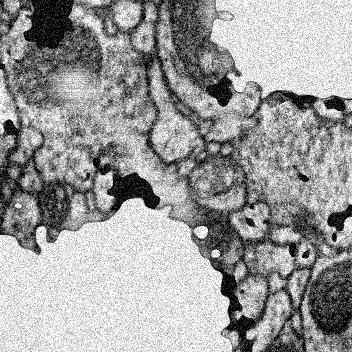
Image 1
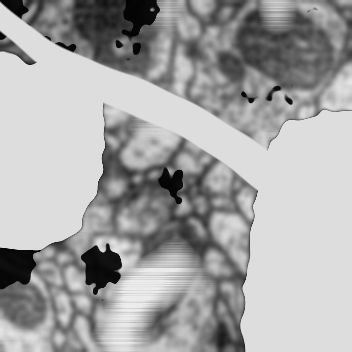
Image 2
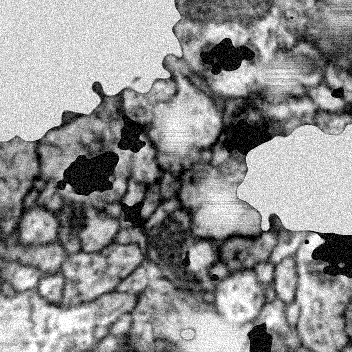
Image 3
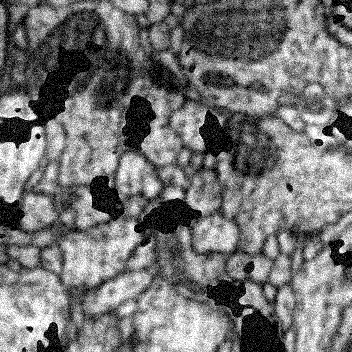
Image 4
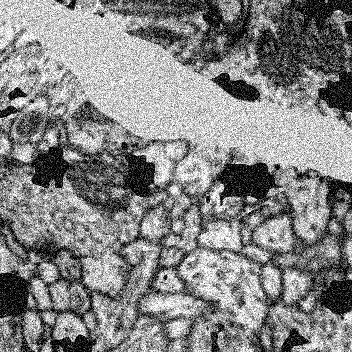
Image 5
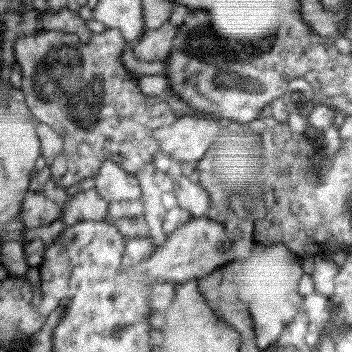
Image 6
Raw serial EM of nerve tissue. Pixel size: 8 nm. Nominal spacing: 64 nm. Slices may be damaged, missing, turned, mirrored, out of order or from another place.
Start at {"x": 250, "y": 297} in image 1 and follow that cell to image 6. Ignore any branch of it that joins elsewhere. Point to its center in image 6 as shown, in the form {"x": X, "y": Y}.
{"x": 271, "y": 311}

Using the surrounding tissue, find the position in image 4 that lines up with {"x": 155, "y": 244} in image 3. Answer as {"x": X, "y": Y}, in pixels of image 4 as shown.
{"x": 160, "y": 255}

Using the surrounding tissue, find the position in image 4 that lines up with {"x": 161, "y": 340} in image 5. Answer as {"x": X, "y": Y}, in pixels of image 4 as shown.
{"x": 148, "y": 310}

